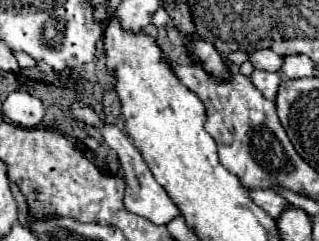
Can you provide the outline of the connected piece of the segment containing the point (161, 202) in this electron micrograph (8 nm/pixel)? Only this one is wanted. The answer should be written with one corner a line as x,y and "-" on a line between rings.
73,102
71,104
71,114
73,114
75,120
79,120
79,122
83,122
87,126
93,126
103,136
103,140
117,152
119,162
121,162
121,170
123,170
123,178
125,178
125,184
127,184
127,194
125,194
125,206
127,206
127,210
131,210
137,216
143,216
143,218
151,220
153,224
169,224
171,220
175,220
177,216
181,216
179,208
169,198
169,194
165,192
165,188
161,184
157,184
157,180
153,178
153,172
149,170
149,166
143,160
143,156
139,154
139,150
131,144
131,140
115,124
103,122
99,118
99,114
91,106
87,106
83,102

